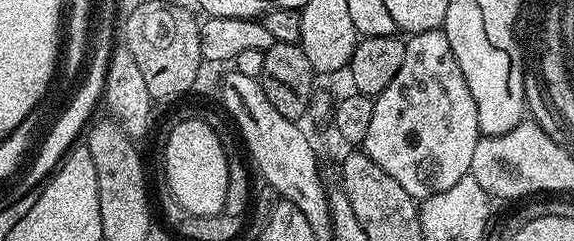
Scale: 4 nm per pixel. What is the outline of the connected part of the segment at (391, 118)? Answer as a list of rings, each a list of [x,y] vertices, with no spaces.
[[[442,29],[415,32],[405,42],[404,48],[406,49],[406,58],[402,60],[402,69],[398,69],[394,81],[390,81],[390,85],[386,85],[386,89],[381,95],[375,96],[373,117],[370,120],[370,127],[366,132],[362,150],[364,154],[370,157],[370,161],[374,161],[374,165],[378,165],[381,169],[386,169],[386,173],[390,173],[390,177],[394,177],[394,181],[398,181],[398,185],[402,185],[402,189],[406,189],[406,193],[410,193],[413,199],[428,201],[433,197],[443,195],[444,192],[449,191],[454,185],[458,185],[458,181],[462,181],[464,175],[469,174],[474,149],[482,137],[480,126],[478,125],[478,109],[474,105],[474,97],[470,97],[470,89],[466,85],[466,77],[462,77],[462,69],[454,57],[454,49],[450,49],[450,41],[446,41],[446,33]]]

